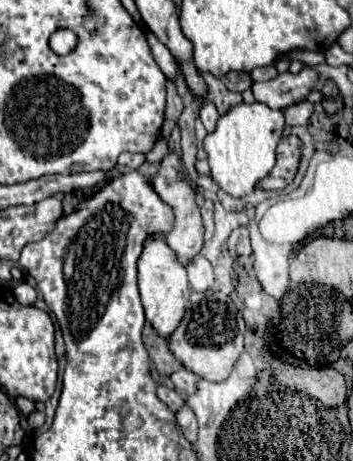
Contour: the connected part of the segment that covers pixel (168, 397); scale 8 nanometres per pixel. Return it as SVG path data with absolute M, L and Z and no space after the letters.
M158 385L158 397L160 397L162 403L168 405L168 409L172 413L178 413L178 409L184 405L184 399L180 397L180 393L176 393L174 389L168 389L164 385Z

